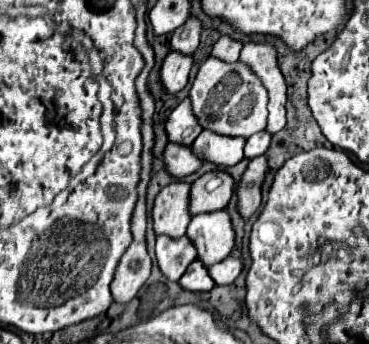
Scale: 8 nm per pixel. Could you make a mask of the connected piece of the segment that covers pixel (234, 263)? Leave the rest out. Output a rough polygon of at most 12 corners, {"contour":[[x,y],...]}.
{"contour":[[235,257],[211,265],[217,285],[231,285],[243,271]]}

